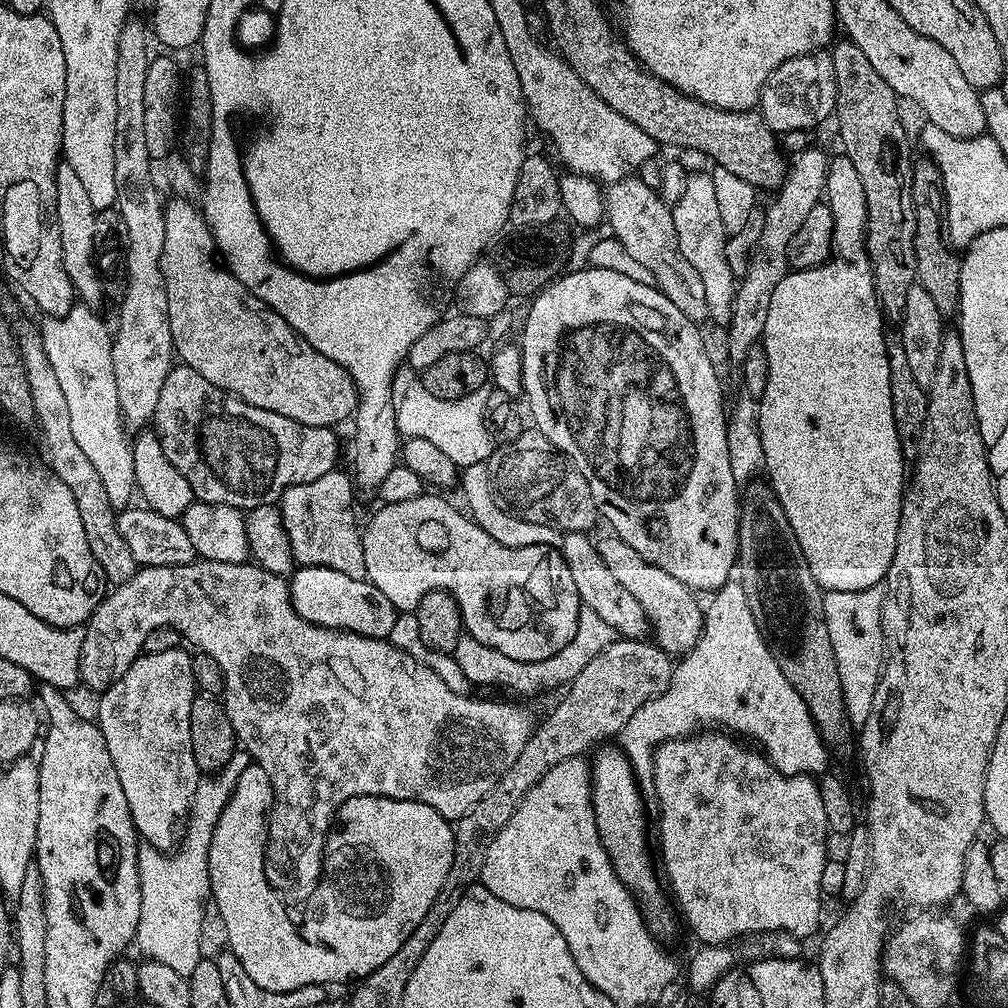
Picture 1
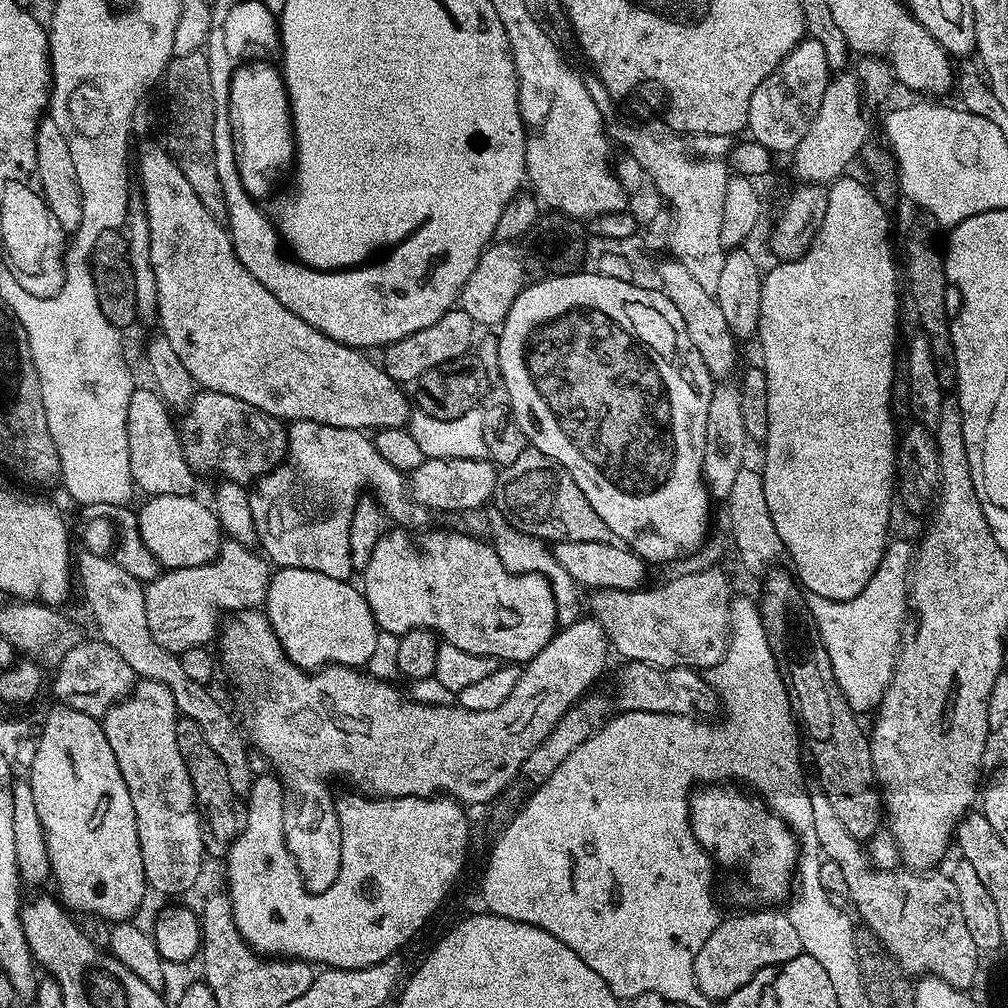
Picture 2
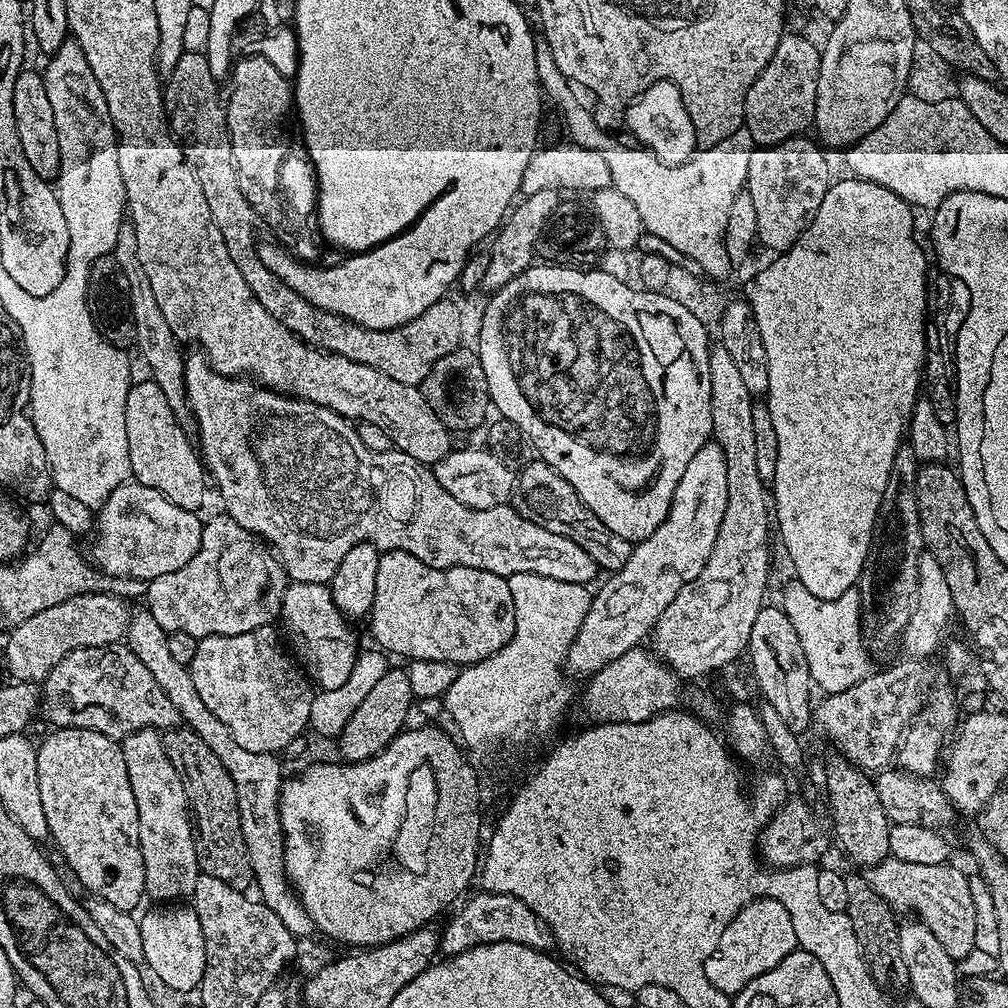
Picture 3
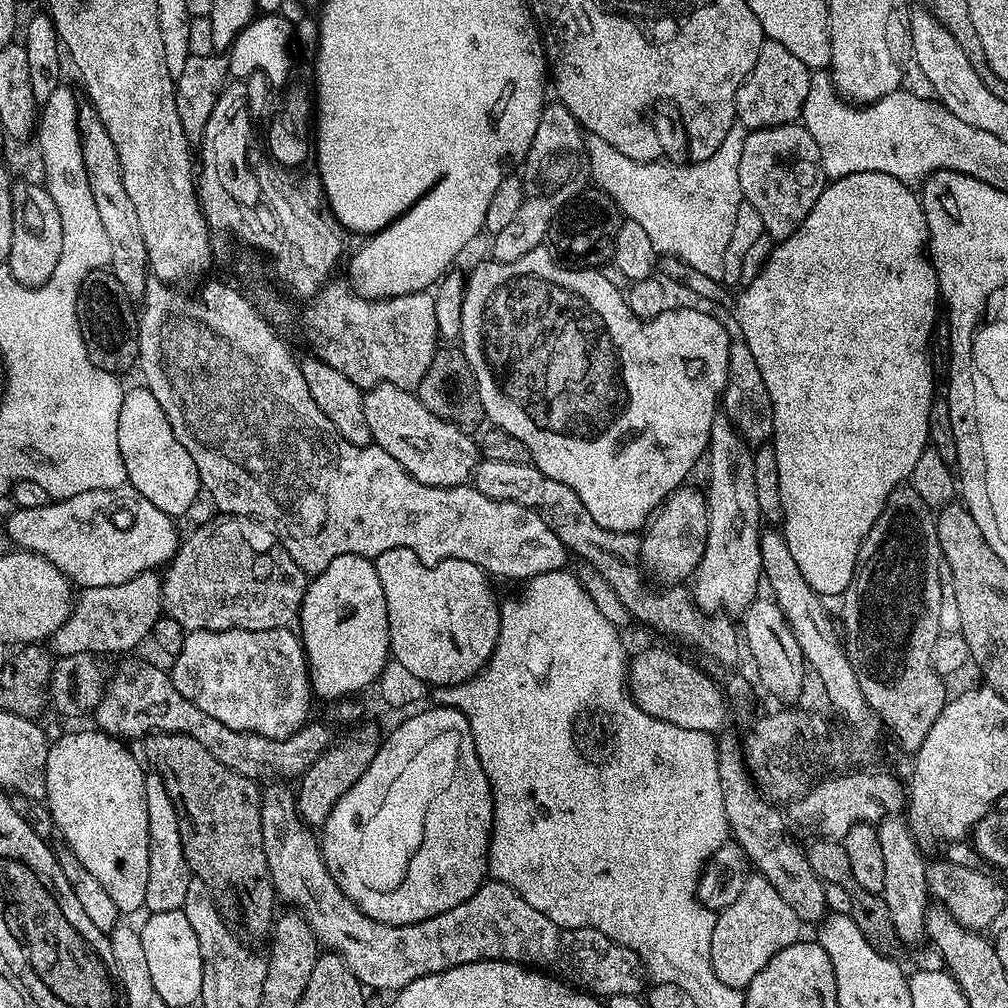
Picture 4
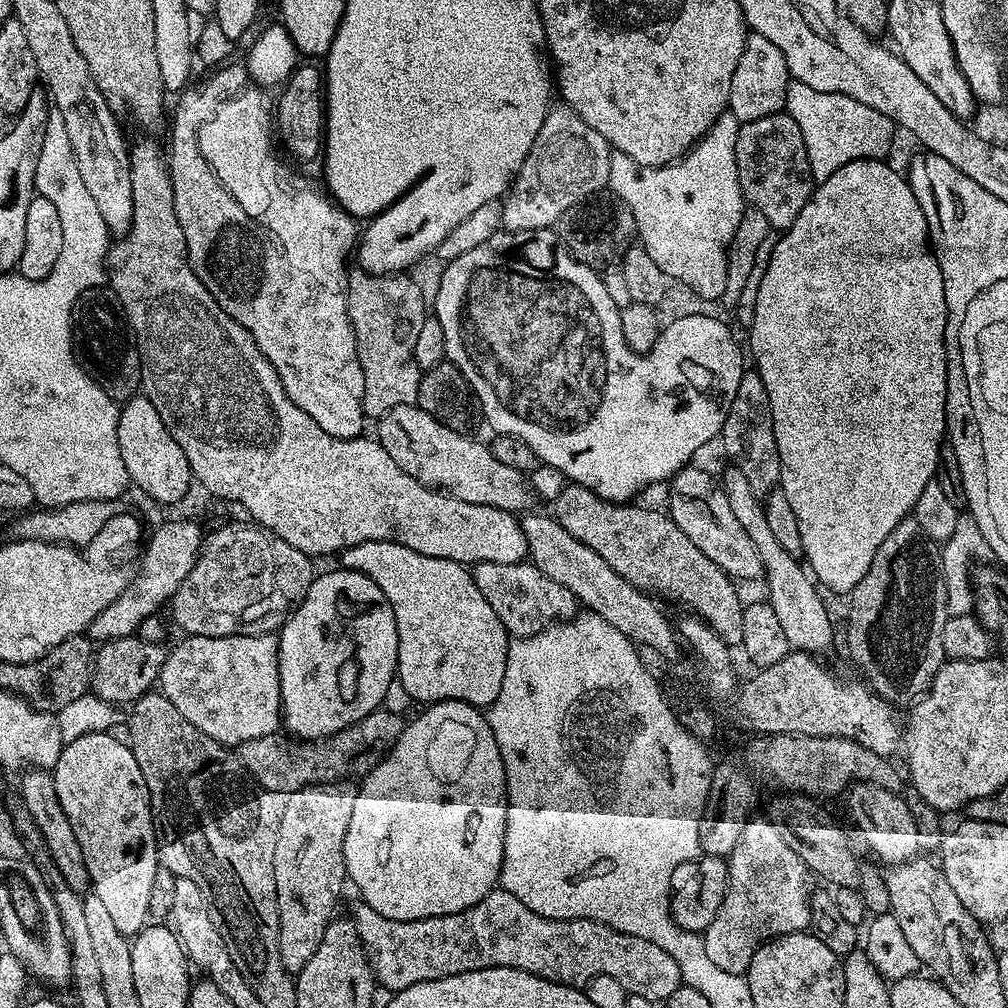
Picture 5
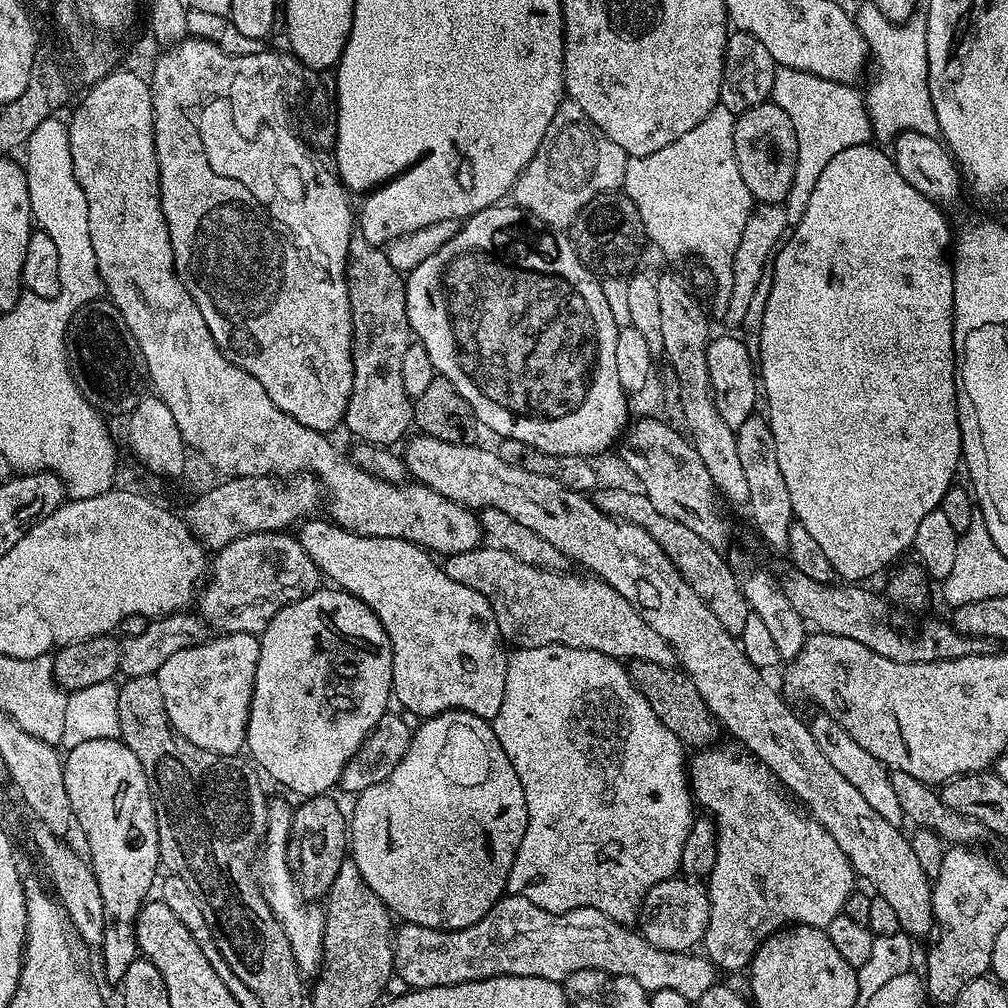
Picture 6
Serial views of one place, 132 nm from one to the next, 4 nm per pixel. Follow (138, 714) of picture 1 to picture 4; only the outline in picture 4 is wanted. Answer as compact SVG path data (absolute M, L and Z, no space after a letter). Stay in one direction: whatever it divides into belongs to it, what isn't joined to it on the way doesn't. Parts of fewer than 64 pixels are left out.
M149 771L144 777L144 785L146 786L146 814L150 834L150 874L146 878L144 908L149 913L181 910L186 902L186 890L194 877L188 871L188 863L182 850L180 819L159 772Z

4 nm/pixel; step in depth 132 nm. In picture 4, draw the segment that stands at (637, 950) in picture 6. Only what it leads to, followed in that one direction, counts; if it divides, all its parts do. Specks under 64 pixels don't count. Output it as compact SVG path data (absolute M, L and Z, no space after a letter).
M269 783L260 794L262 842L274 890L277 897L299 912L310 930L314 930L317 945L342 957L346 966L350 966L350 974L354 974L354 978L358 978L365 989L389 988L389 993L395 994L426 974L438 974L442 970L479 960L508 960L512 964L543 970L597 998L617 996L623 992L640 996L645 991L646 976L637 952L623 948L618 942L593 928L564 928L558 922L546 918L546 914L534 910L534 906L530 906L530 902L526 902L526 898L522 898L510 886L494 879L485 882L469 900L462 902L462 906L454 906L454 910L446 910L446 914L438 914L422 922L387 924L362 914L362 910L358 910L358 906L350 902L350 898L346 898L338 882L334 882L334 878L328 873L321 845L312 841L308 834L309 825L300 819L300 812L296 808L296 792L283 788L280 784L283 783Z

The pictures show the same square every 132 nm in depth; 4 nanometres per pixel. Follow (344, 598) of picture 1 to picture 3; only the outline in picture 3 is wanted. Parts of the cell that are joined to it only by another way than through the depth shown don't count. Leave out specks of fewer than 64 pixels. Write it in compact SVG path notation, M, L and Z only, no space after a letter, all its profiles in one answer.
M310 582L289 583L282 598L279 619L284 620L283 631L290 651L309 681L320 690L338 690L338 686L350 678L350 670L354 670L358 647L356 632L348 625L351 624L349 617L334 602L331 587Z

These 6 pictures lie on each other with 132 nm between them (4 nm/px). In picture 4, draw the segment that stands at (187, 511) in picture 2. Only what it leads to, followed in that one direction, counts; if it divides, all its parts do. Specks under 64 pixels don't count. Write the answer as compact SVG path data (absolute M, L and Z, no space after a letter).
M131 486L114 490L86 490L86 494L74 494L74 498L52 500L46 506L16 508L8 516L8 536L17 549L37 552L62 570L73 585L81 589L98 586L118 586L130 582L143 572L160 570L175 556L182 543L181 533L176 533L177 521L168 516L154 502L138 494Z

